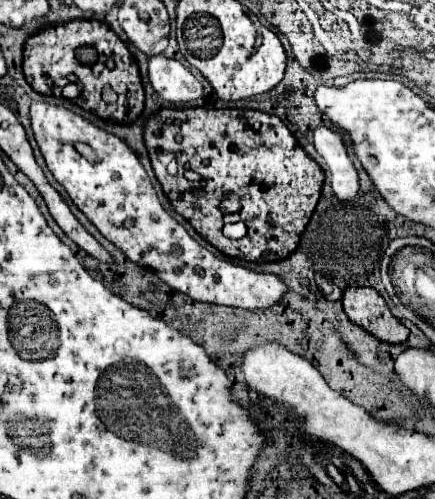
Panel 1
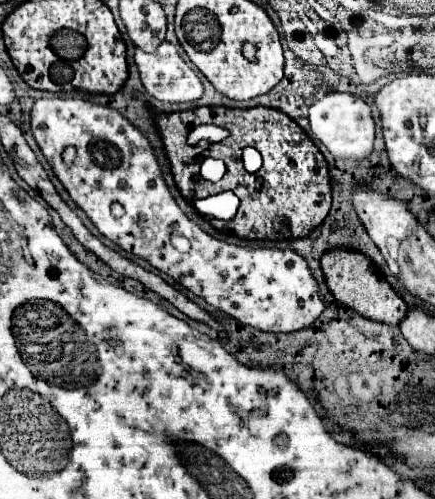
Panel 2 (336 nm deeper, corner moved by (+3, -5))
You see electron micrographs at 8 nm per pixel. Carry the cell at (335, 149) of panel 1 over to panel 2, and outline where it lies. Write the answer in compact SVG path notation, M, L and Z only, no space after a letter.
M329 91L311 105L309 121L313 135L333 153L333 157L337 159L369 157L375 139L375 121L371 115L371 107L361 97L341 91Z

